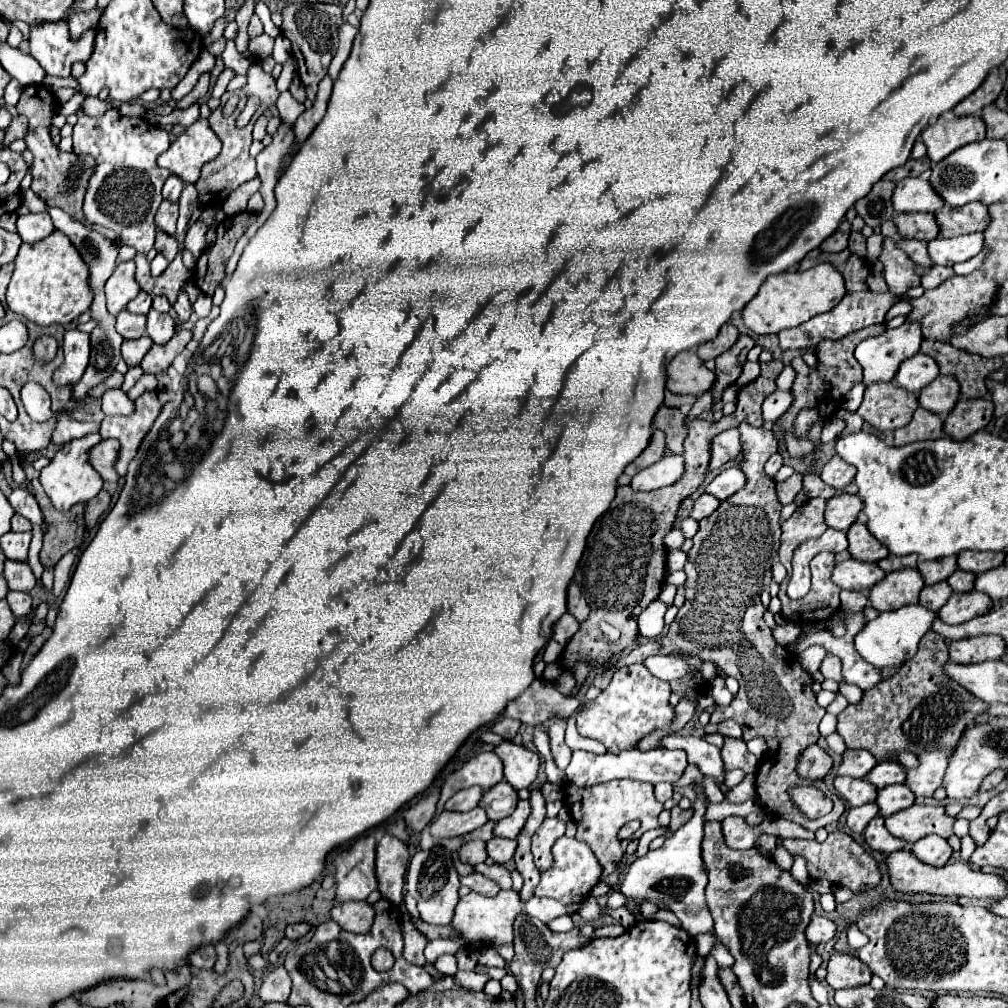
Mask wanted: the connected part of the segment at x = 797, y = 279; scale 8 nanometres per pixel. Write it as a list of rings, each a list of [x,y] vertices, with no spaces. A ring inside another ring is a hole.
[[[819,263],[803,273],[777,273],[767,277],[767,281],[761,285],[759,293],[749,301],[743,309],[743,321],[745,325],[757,333],[757,331],[783,331],[789,327],[797,327],[803,321],[809,321],[811,317],[819,313],[831,311],[845,295],[845,283],[841,273],[831,263]]]

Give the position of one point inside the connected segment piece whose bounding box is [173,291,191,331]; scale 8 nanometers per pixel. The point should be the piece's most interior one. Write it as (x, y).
(183, 308)

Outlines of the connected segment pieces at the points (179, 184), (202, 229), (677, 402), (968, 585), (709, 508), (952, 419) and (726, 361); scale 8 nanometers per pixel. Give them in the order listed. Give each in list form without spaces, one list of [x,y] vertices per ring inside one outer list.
[[[169,177],[163,185],[163,199],[177,203],[181,191],[183,191],[183,181],[179,181],[179,177]]]
[[[197,221],[195,225],[193,225],[193,231],[187,231],[187,237],[185,237],[185,241],[183,241],[183,247],[185,249],[189,249],[193,255],[195,255],[195,259],[203,253],[203,249],[207,247],[207,243],[205,243],[205,235],[207,235],[207,223],[203,223],[203,221]]]
[[[673,393],[665,395],[665,405],[671,405],[671,407],[683,407],[683,405],[693,405],[693,403],[695,403],[693,395],[673,395]]]
[[[957,569],[957,571],[947,579],[947,583],[951,585],[953,591],[959,591],[959,593],[971,591],[973,585],[975,585],[975,573],[967,573],[967,571]]]
[[[703,493],[697,501],[695,501],[695,505],[693,505],[693,509],[691,509],[691,513],[689,513],[689,517],[693,517],[693,519],[703,519],[703,517],[707,517],[707,515],[711,515],[717,507],[719,507],[719,499],[715,499],[715,497],[711,497],[711,495],[707,495],[707,493]]]
[[[959,399],[953,411],[943,421],[943,431],[955,439],[965,441],[983,429],[993,415],[991,399]]]
[[[741,335],[737,339],[737,343],[727,351],[727,353],[721,353],[717,359],[715,359],[715,381],[713,381],[713,387],[711,387],[711,393],[713,393],[713,403],[717,403],[721,399],[721,393],[737,381],[737,377],[741,375],[741,367],[747,359],[747,351],[753,347],[753,339],[747,337],[747,335]]]

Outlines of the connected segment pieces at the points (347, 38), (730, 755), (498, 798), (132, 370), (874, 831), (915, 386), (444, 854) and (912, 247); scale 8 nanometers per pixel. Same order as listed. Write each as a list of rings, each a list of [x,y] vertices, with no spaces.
[[[343,23],[341,29],[339,29],[339,49],[329,65],[329,75],[335,79],[343,67],[343,63],[347,61],[349,53],[351,53],[351,47],[353,47],[353,39],[357,35],[357,27],[349,25],[349,23]]]
[[[727,737],[721,747],[721,757],[725,769],[743,769],[745,773],[755,773],[759,759],[747,751],[747,745],[743,739],[731,739]]]
[[[501,781],[483,793],[479,807],[485,809],[485,813],[491,821],[499,821],[513,813],[517,801],[519,801],[517,791],[511,789],[511,785],[507,785],[507,781]]]
[[[129,367],[129,371],[127,371],[127,375],[125,375],[125,383],[123,383],[123,391],[127,393],[137,381],[139,381],[139,377],[143,375],[143,369],[141,367]]]
[[[881,815],[875,817],[875,821],[871,821],[863,833],[865,843],[881,853],[893,853],[895,849],[903,849],[905,841],[893,837],[887,829],[885,829],[885,819]]]
[[[917,353],[915,357],[911,357],[909,361],[903,361],[899,365],[895,381],[903,389],[907,389],[911,393],[919,393],[937,375],[939,375],[939,367],[935,365],[935,361],[931,357],[927,357],[927,355],[923,355],[923,353]]]
[[[433,847],[431,851],[417,851],[409,863],[407,871],[407,891],[417,901],[419,917],[431,925],[449,925],[459,901],[459,875],[453,865],[451,853],[443,847]]]
[[[899,237],[895,241],[899,245],[899,249],[903,249],[907,253],[907,257],[917,263],[917,265],[925,265],[925,267],[931,267],[931,261],[927,257],[927,243],[919,241],[919,239],[903,239]]]

